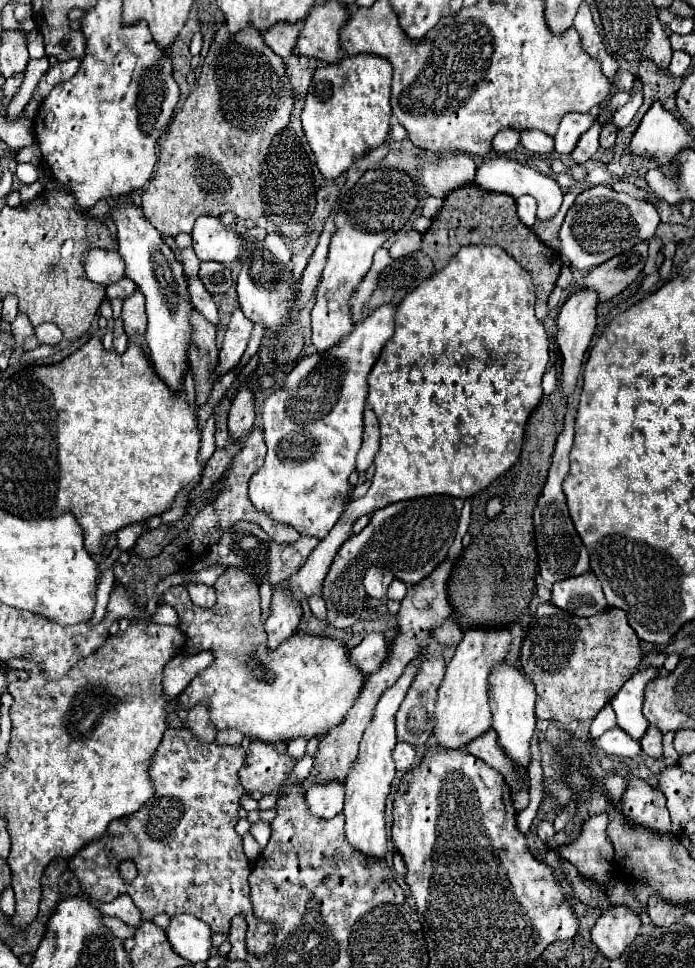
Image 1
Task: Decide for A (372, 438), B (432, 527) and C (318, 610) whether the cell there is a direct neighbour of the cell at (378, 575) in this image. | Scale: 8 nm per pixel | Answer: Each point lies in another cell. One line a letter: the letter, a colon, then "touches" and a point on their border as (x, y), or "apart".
A: apart
B: touches (364, 577)
C: apart

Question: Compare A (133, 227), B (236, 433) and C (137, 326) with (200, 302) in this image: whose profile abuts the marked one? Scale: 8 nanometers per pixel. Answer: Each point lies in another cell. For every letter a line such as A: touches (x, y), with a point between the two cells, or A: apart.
A: touches (188, 292)
B: apart
C: apart

